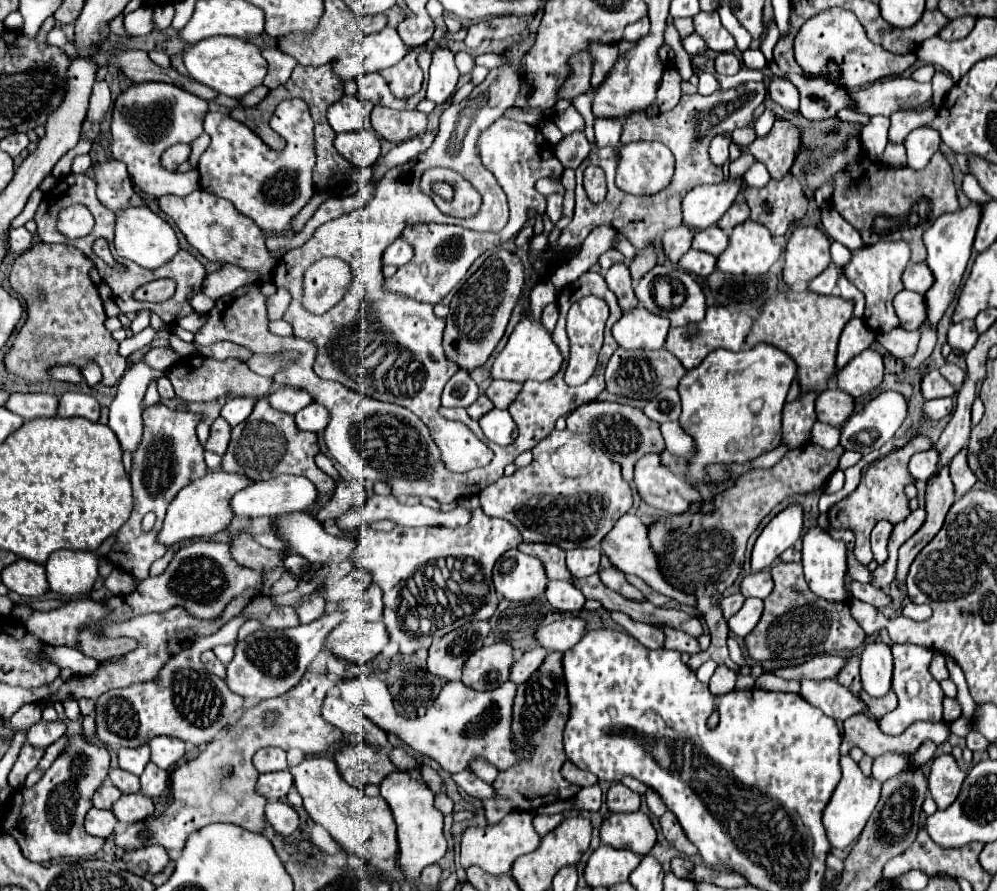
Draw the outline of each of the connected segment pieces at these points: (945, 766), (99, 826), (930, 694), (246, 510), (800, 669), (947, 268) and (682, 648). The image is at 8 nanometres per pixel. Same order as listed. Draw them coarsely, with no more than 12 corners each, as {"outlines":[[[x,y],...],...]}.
{"outlines":[[[952,755],[932,761],[928,789],[938,809],[954,803],[966,771]],[[92,807],[86,813],[86,831],[106,839],[114,831],[112,811]],[[892,645],[898,707],[880,729],[900,735],[914,721],[952,725],[930,675],[932,651]],[[278,475],[238,491],[238,517],[304,511],[316,499],[306,477]],[[816,655],[774,675],[794,681],[836,679],[846,657]],[[980,205],[938,217],[924,233],[936,329],[970,259]],[[664,627],[666,649],[690,655],[698,641],[684,631]]]}

